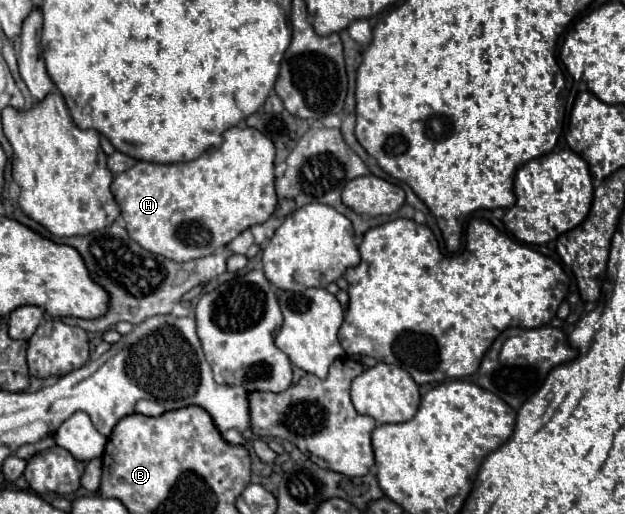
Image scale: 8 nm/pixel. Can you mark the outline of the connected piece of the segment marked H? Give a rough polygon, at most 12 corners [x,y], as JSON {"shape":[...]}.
{"shape":[[231,127],[111,193],[129,237],[181,263],[277,205],[275,145]]}

